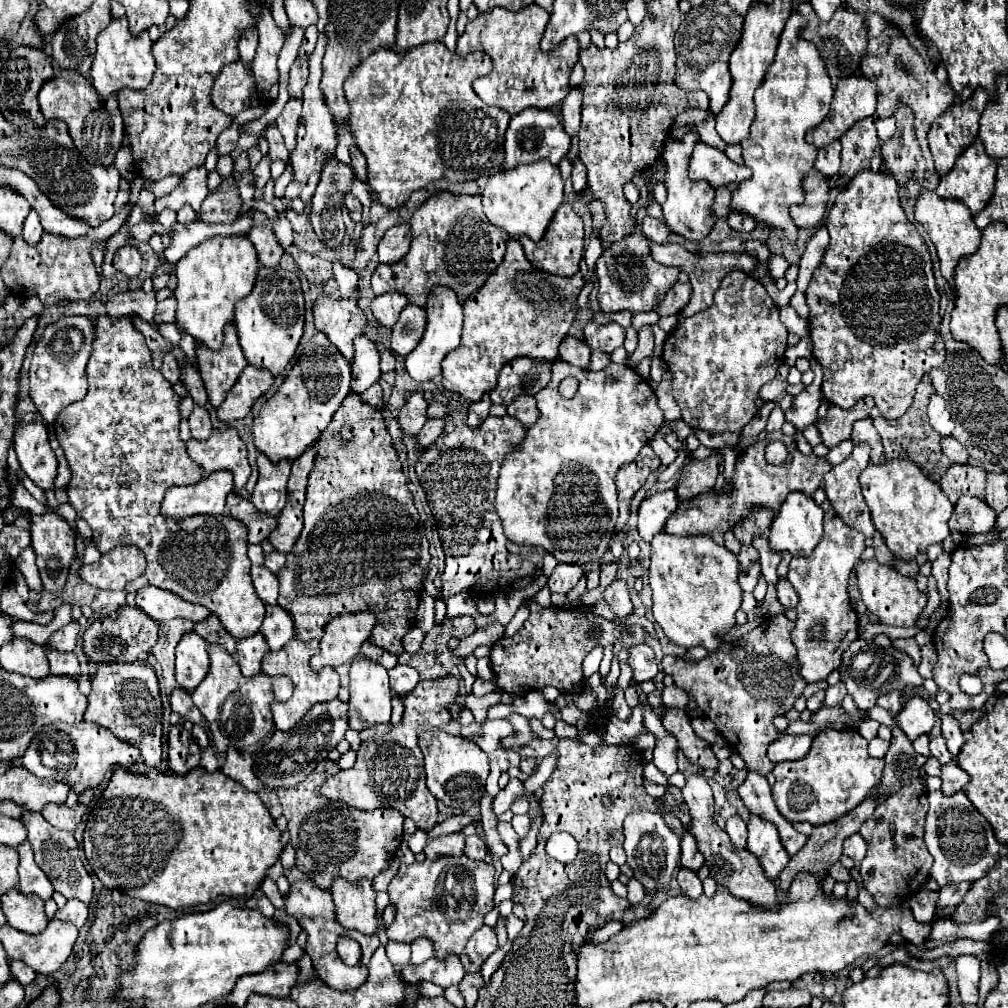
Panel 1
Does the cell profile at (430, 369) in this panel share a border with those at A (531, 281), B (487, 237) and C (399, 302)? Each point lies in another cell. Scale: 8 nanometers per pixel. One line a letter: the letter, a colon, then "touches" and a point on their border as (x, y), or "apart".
A: touches (459, 338)
B: touches (445, 285)
C: apart

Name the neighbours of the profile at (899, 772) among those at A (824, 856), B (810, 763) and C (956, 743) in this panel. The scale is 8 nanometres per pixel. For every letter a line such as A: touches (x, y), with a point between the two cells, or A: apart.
A: touches (877, 796)
B: touches (882, 771)
C: apart

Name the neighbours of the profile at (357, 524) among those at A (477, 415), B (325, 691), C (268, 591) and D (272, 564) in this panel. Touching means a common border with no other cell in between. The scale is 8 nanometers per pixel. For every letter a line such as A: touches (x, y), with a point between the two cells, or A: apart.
A: apart
B: touches (306, 641)
C: touches (278, 589)
D: touches (284, 565)

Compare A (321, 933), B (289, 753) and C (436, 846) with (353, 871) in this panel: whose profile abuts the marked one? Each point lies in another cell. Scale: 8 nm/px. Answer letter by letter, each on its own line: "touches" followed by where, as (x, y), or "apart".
A: touches (319, 886)
B: touches (304, 779)
C: apart

